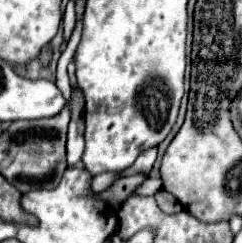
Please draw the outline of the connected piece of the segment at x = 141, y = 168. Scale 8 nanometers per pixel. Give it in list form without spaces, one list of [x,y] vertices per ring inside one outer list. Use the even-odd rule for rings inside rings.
[[[157,147],[143,151],[143,153],[137,157],[137,161],[135,161],[129,169],[125,169],[119,177],[129,177],[129,175],[135,175],[135,173],[149,175],[149,173],[151,173],[151,167],[153,167],[153,163],[155,163],[155,157],[157,157]]]

